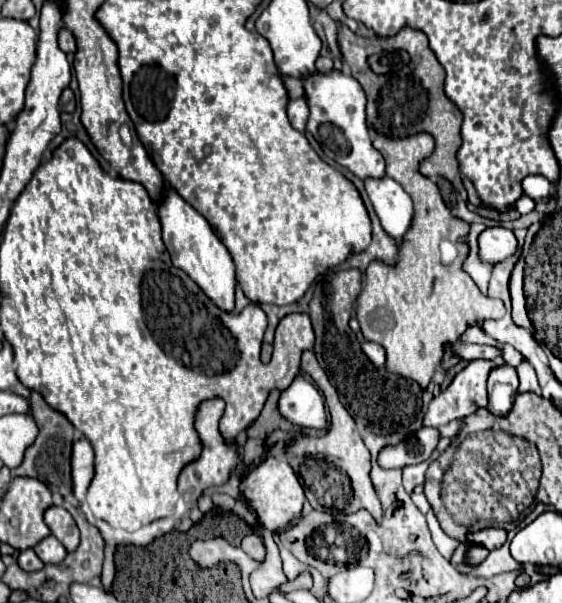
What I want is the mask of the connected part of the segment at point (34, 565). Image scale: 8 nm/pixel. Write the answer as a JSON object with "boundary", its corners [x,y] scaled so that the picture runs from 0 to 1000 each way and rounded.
{"boundary":[[[57,909],[36,915],[36,922],[32,922],[32,935],[36,935],[36,942],[46,945],[46,949],[60,949],[60,945],[71,945],[71,942],[78,939],[78,932],[60,919]]]}

